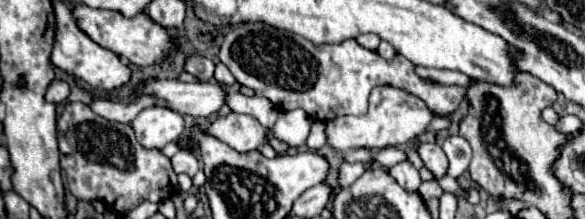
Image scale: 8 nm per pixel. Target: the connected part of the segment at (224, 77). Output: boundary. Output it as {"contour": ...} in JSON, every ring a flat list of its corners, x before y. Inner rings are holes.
{"contour":[[217,63,217,67,215,67,215,79,217,79,221,85,227,85,227,87,235,83,235,79,233,79,231,71,229,71,223,63]]}

